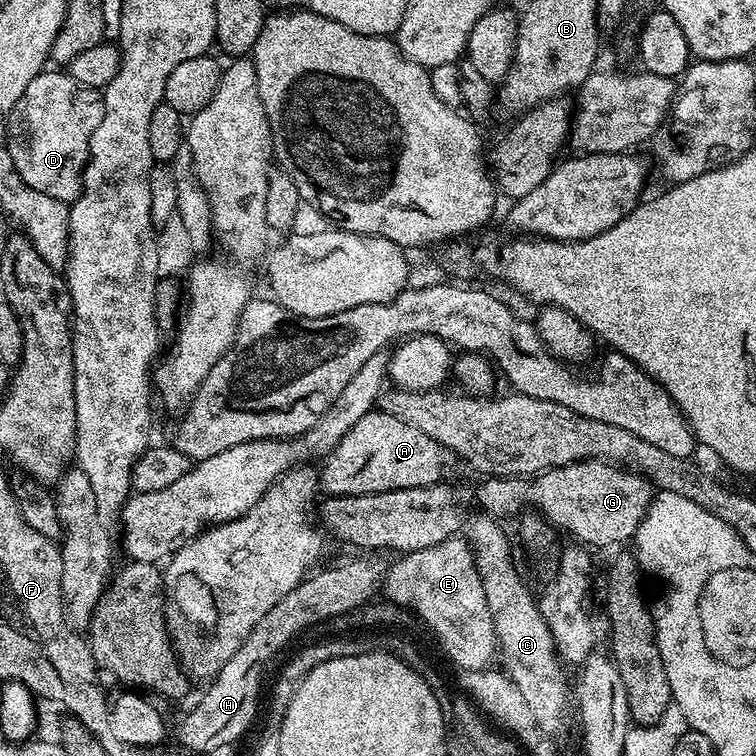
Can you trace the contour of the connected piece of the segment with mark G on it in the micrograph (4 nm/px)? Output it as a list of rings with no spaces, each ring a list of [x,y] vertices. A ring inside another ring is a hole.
[[[598,459],[546,469],[539,475],[527,478],[493,476],[483,482],[485,484],[476,492],[476,500],[484,507],[481,509],[487,515],[493,518],[519,517],[525,511],[524,507],[539,510],[550,521],[553,529],[560,531],[561,528],[562,531],[577,536],[581,545],[593,549],[608,548],[623,540],[631,541],[654,499],[653,484],[646,477],[629,471],[619,463]]]

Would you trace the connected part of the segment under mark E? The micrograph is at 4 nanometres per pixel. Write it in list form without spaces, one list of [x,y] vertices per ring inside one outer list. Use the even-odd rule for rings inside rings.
[[[453,538],[438,542],[426,550],[405,552],[399,557],[396,565],[384,573],[382,592],[391,603],[403,610],[413,608],[428,623],[428,628],[437,636],[440,645],[447,645],[448,652],[459,660],[460,664],[476,668],[477,665],[489,667],[498,652],[496,631],[490,618],[490,606],[486,606],[486,590],[482,590],[482,578],[478,574],[476,558],[472,555],[472,546],[464,538]]]

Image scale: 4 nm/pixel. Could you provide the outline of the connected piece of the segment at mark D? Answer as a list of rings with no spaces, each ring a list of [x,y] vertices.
[[[45,70],[38,73],[34,78],[34,82],[30,82],[30,86],[26,86],[26,94],[22,94],[22,98],[18,98],[18,102],[12,108],[6,117],[8,123],[8,141],[6,147],[10,158],[14,162],[16,172],[22,178],[22,182],[26,182],[26,186],[30,186],[34,190],[42,190],[42,194],[50,194],[50,198],[58,198],[63,204],[71,205],[72,201],[80,197],[80,190],[84,187],[84,165],[88,162],[88,143],[94,134],[94,130],[98,130],[98,122],[102,122],[102,114],[104,113],[104,98],[97,89],[87,88],[78,82],[74,82],[74,78],[69,76],[67,71],[56,70],[60,72],[51,72]]]

